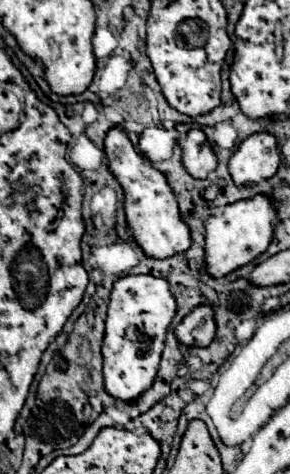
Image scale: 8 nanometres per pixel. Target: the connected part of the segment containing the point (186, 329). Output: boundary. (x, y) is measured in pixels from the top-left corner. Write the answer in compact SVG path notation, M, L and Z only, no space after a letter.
M197 307L193 309L175 329L175 337L183 347L207 347L215 337L213 309Z

